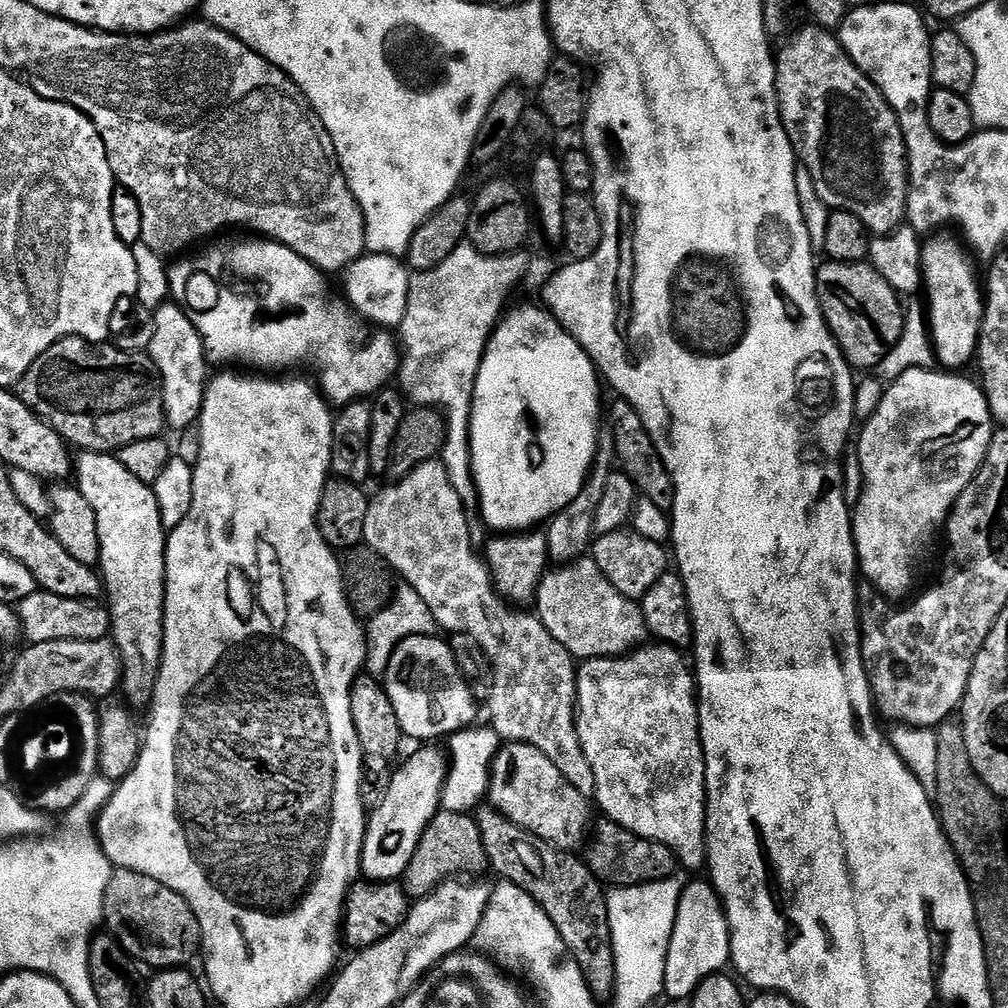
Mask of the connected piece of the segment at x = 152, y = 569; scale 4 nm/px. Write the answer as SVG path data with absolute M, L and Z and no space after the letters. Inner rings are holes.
M84 452L81 460L77 459L74 464L75 487L79 488L82 498L90 504L98 526L98 542L100 543L100 562L98 565L98 575L102 581L103 591L108 592L108 601L106 607L110 617L110 636L114 641L114 647L120 658L120 667L122 669L122 692L128 695L127 703L133 709L149 707L152 699L152 691L156 685L156 671L160 669L160 647L164 645L164 545L166 543L166 531L160 524L160 517L156 511L156 493L147 484L143 484L134 474L130 474L122 462L115 455L106 452Z

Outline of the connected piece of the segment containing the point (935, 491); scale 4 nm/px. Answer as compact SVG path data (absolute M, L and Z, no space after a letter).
M911 368L906 370L898 379L891 381L885 387L882 406L874 410L870 419L863 421L860 432L860 441L856 444L856 456L860 459L858 463L858 476L864 485L860 488L860 501L855 501L852 512L852 537L856 543L856 559L859 571L877 588L877 593L885 597L904 596L912 588L912 583L916 580L916 571L928 560L928 555L932 552L932 547L936 544L936 535L941 535L942 529L947 525L948 516L952 512L952 507L956 505L956 500L966 490L966 486L975 478L984 463L984 456L988 453L988 448L992 444L992 434L994 431L994 421L992 411L988 408L988 399L984 396L983 387L975 379L967 380L964 374L953 374L948 370L936 372L932 368Z

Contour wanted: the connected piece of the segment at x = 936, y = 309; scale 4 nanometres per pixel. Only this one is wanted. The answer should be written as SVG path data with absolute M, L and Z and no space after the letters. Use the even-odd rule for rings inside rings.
M932 240L929 244L927 241L922 248L922 288L925 293L928 291L926 320L930 325L930 339L937 361L948 370L964 370L968 363L973 363L976 347L980 344L980 323L984 321L985 297L981 285L979 288L972 277L969 253L961 248L940 240Z

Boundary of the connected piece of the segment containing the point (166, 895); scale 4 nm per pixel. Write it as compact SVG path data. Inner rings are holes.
M116 868L105 888L103 923L134 959L149 964L152 970L178 968L185 963L188 927L194 924L192 911L177 892L154 878Z

